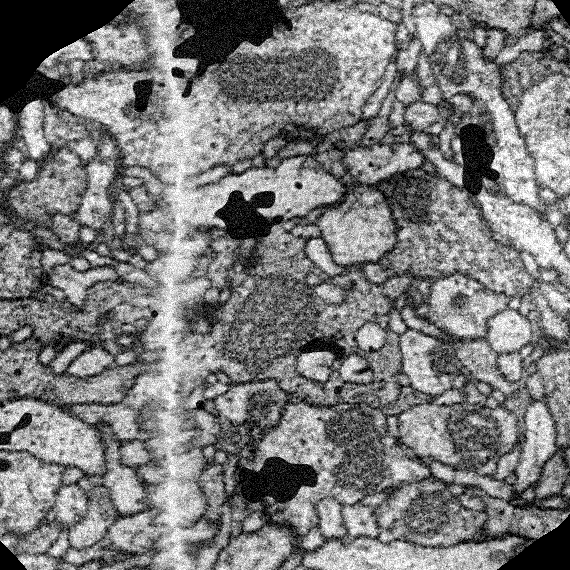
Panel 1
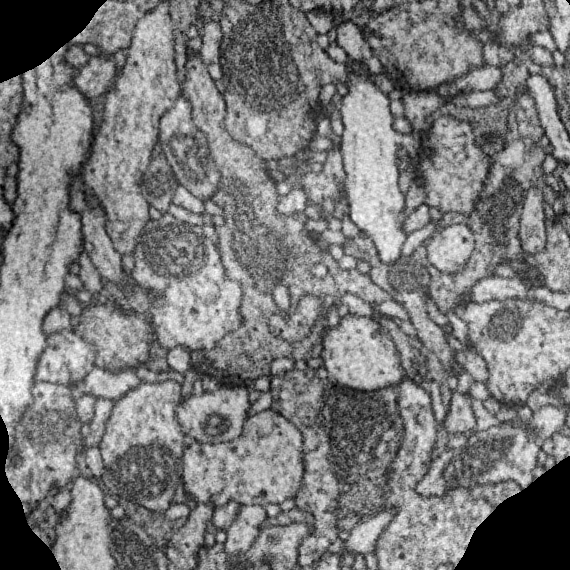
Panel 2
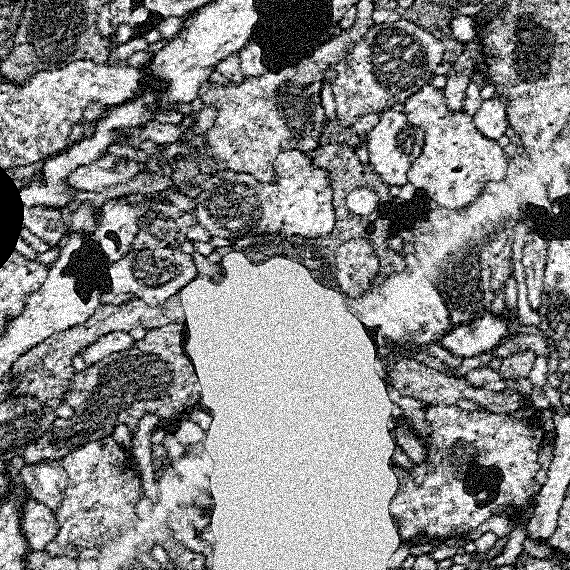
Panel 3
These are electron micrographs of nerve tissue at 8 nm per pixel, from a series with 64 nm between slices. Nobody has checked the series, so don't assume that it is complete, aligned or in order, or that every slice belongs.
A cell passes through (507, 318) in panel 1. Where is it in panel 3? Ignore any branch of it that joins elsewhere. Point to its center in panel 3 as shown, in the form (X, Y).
(490, 121)

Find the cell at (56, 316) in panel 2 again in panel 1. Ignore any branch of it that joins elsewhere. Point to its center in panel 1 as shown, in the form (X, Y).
(329, 511)

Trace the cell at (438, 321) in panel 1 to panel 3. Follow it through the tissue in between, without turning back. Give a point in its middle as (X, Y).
(456, 162)

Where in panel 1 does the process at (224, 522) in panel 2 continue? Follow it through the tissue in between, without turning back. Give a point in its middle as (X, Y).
(509, 366)

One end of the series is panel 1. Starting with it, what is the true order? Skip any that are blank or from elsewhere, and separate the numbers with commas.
1, 3, 2

